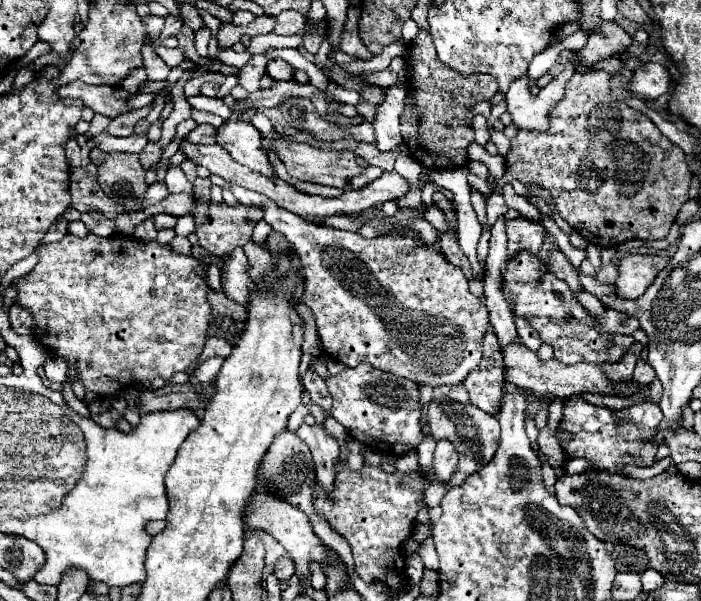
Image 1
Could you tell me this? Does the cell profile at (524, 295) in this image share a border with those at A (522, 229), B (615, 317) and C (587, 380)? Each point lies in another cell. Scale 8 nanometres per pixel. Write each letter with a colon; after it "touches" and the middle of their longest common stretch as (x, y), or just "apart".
A: touches (522, 251)
B: touches (608, 332)
C: touches (575, 363)

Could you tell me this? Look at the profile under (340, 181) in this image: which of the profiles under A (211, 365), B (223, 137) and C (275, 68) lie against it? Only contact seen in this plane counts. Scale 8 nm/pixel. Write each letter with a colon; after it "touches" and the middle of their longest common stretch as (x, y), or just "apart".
A: apart
B: touches (261, 146)
C: apart

